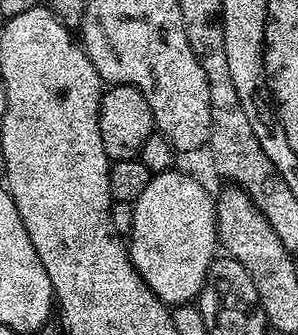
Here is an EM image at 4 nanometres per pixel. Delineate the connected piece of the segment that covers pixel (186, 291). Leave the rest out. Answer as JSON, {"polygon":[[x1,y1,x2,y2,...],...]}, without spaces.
{"polygon":[[158,172,132,204,132,228,126,235,128,257,163,304,191,304,199,297,206,270,218,256,213,193,184,172]]}

